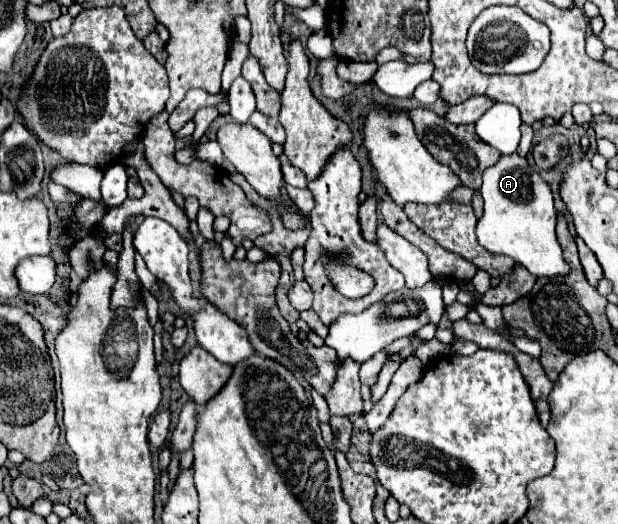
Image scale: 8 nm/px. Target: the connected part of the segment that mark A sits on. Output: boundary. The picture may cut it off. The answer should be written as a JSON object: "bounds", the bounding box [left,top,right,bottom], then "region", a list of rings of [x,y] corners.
{"bounds":[476,153,570,277],"region":[[[518,153],[502,157],[496,165],[482,173],[480,191],[484,197],[484,211],[476,223],[476,239],[484,249],[514,259],[534,277],[556,277],[570,273],[554,231],[558,215],[554,209],[552,191],[538,171],[532,169],[528,159]]]}

